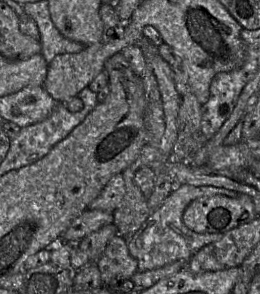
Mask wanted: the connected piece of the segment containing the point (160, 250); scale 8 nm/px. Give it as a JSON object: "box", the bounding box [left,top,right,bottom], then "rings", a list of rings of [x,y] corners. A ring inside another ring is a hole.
{"box":[128,185,239,272],"rings":[[[176,185],[170,196],[156,210],[153,210],[144,224],[128,239],[130,255],[138,262],[137,271],[144,272],[164,267],[176,261],[188,261],[205,246],[220,240],[224,234],[199,234],[185,226],[182,216],[186,208],[199,198],[224,195],[238,198],[239,193],[212,186]]]}

